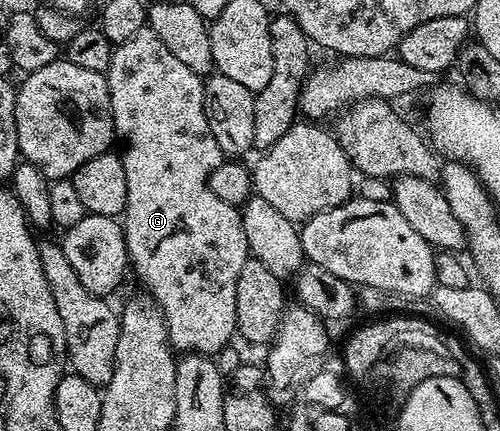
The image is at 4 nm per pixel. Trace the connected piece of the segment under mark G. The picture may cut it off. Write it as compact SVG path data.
M147 25L138 33L134 33L134 37L130 37L130 41L115 44L106 78L110 93L110 105L112 106L112 126L115 138L118 140L118 147L119 143L121 147L121 149L119 148L119 157L126 169L126 205L122 216L122 226L124 240L128 246L128 262L131 270L134 275L136 271L141 285L149 291L145 292L164 314L168 342L172 344L173 352L215 357L222 348L233 342L234 336L237 334L236 282L242 265L246 265L246 261L250 258L250 252L248 238L244 232L244 217L241 208L214 197L214 189L208 187L208 179L214 173L214 169L218 169L218 165L225 162L226 156L218 145L218 141L214 141L214 133L210 133L210 125L206 121L204 79L194 74L187 65L182 65L182 61L178 61L178 57L174 57L174 53L170 53L170 49L166 49L166 45L162 45L161 39Z

